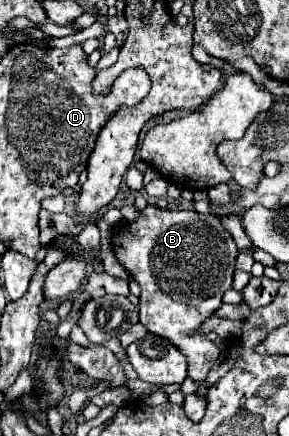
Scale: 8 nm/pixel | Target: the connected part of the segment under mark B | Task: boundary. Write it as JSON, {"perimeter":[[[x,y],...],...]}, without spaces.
{"perimeter":[[[147,205],[141,217],[133,223],[121,221],[113,227],[111,243],[117,261],[139,283],[139,321],[149,333],[161,335],[175,343],[187,357],[187,377],[197,383],[195,395],[207,395],[207,373],[219,359],[219,347],[205,335],[189,337],[189,331],[213,315],[221,305],[223,293],[233,283],[237,247],[231,233],[223,227],[217,215],[197,211],[169,211],[157,205]]]}

